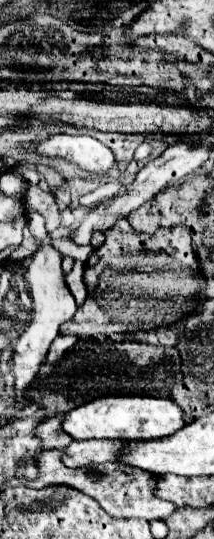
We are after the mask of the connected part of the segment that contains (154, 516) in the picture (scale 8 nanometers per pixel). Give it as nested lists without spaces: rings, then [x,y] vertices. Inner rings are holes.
[[[43,450],[39,456],[39,476],[37,480],[31,482],[31,488],[45,488],[51,484],[67,484],[73,486],[77,490],[81,490],[83,494],[95,498],[101,508],[105,508],[113,518],[143,518],[147,522],[151,520],[167,520],[177,506],[173,502],[165,502],[161,498],[155,496],[155,486],[157,486],[157,476],[141,470],[141,468],[133,468],[127,464],[97,464],[97,466],[81,466],[81,468],[67,468],[61,462],[63,450]]]

